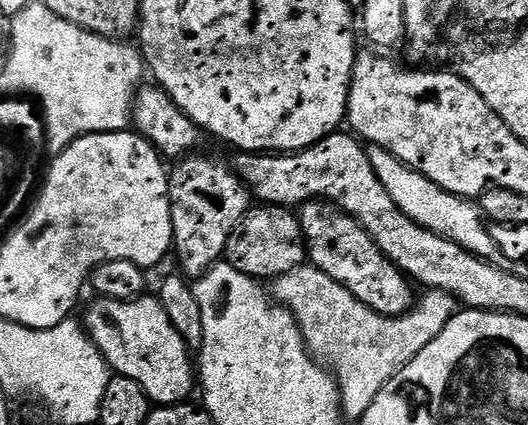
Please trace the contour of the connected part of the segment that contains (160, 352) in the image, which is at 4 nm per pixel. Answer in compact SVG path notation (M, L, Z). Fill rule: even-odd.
M139 297L125 301L97 298L97 303L90 304L88 312L85 313L84 319L82 318L82 326L115 374L125 375L138 381L138 385L142 385L142 389L148 394L153 404L171 407L189 398L187 395L191 393L192 387L194 391L197 386L198 371L194 366L193 352L188 350L182 333L178 333L178 329L170 325L170 317L166 317L166 309L162 309L159 298L146 298Z

